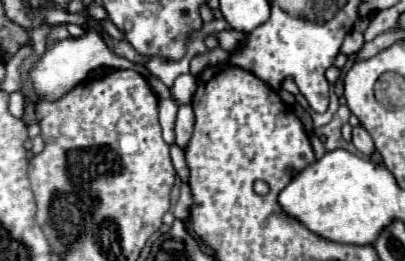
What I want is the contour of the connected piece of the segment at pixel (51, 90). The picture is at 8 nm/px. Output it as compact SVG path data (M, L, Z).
M86 32L84 38L68 38L62 42L56 42L50 50L44 52L44 56L40 58L40 62L36 64L36 68L30 72L30 80L36 88L38 98L48 98L48 100L58 100L62 94L66 94L68 90L72 90L74 86L78 86L80 82L86 80L88 72L100 66L112 66L112 68L134 68L142 74L148 74L148 70L142 64L134 64L126 58L116 56L106 42L94 34L94 32Z

